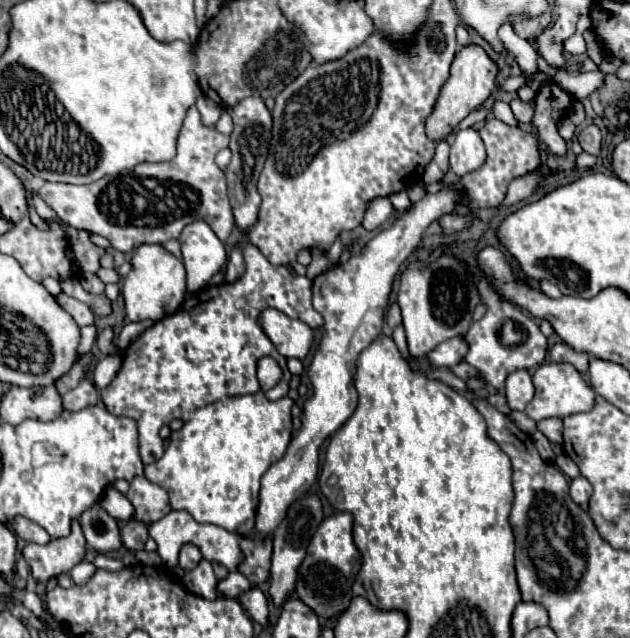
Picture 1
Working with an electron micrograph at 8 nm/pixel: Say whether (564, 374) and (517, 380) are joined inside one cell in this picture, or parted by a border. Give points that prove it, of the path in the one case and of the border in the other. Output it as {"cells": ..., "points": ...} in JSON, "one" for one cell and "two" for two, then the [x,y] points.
{"cells":"two","points":[[524,412],[526,405],[528,405],[528,403],[532,401],[535,395],[535,387],[532,381],[532,371]]}

